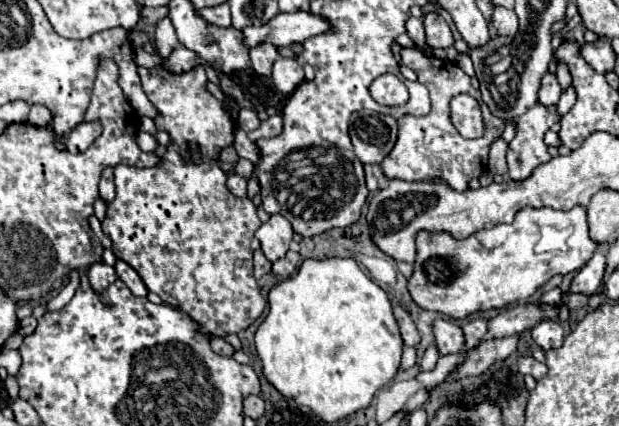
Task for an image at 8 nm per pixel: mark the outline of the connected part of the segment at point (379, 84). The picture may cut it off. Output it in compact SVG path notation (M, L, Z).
M383 74L373 82L371 94L381 105L404 105L409 98L408 90L402 80L392 74Z

